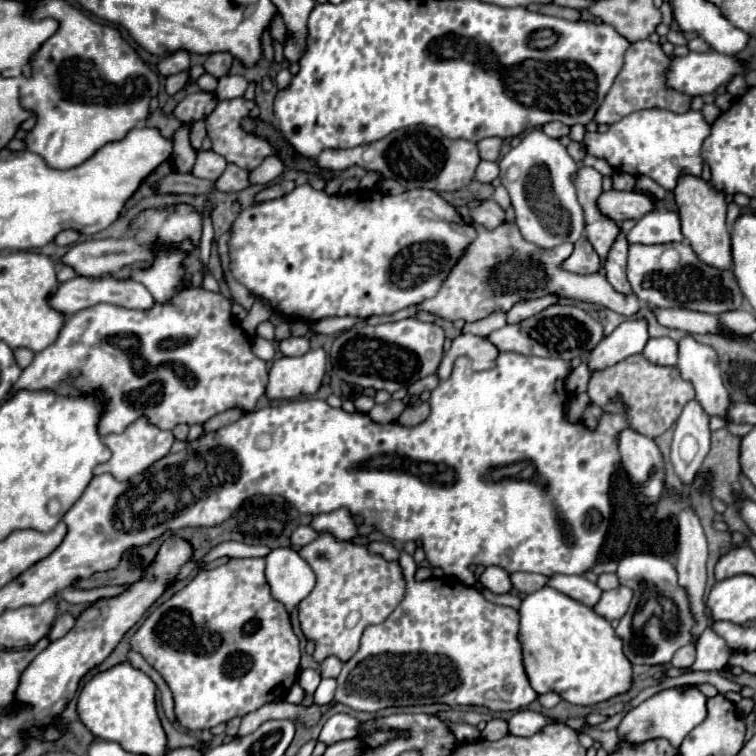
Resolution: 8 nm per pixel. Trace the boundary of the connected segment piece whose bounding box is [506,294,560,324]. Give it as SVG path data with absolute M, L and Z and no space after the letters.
M542 296L542 298L536 298L536 300L524 300L520 304L514 304L510 310L508 310L508 324L518 324L522 320L528 320L532 316L536 316L538 312L542 312L544 308L556 304L560 300L560 296Z

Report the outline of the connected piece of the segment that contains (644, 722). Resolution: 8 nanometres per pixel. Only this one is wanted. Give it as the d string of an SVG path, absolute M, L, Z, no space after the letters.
M674 688L662 690L656 696L644 700L636 708L632 708L618 726L618 736L626 738L630 744L640 744L650 738L666 738L670 744L678 746L702 720L706 718L706 696L696 688L686 692L678 692Z

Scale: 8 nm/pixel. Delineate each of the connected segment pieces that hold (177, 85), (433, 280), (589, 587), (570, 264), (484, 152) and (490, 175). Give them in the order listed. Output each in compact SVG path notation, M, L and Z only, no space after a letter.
M188 70L171 75L165 79L165 90L172 96L183 88L187 84L188 80Z
M302 184L296 186L290 194L278 198L278 200L268 200L262 204L254 204L250 208L246 208L234 222L232 226L234 234L230 238L230 272L232 276L244 284L254 296L264 298L270 302L270 306L274 310L280 310L284 316L288 318L304 318L304 320L322 320L322 318L330 318L330 316L382 316L382 314L394 314L402 308L420 304L426 298L436 296L436 292L440 290L440 284L444 282L444 276L448 276L448 272L460 262L460 256L464 256L464 248L468 248L468 244L472 244L472 240L476 238L476 228L474 224L466 222L458 210L448 204L438 192L432 190L424 190L424 188L416 188L416 190L408 190L404 194L392 196L392 194L382 194L382 192L372 192L372 190L356 190L352 194L336 194L336 196L328 196L326 192L318 192L314 190L310 184Z
M556 574L556 576L548 578L548 586L556 588L558 592L564 592L572 600L578 600L586 606L594 606L602 594L602 590L596 584L592 584L590 580L586 580L584 576Z
M580 236L580 240L574 242L574 252L568 260L564 260L562 268L574 274L594 274L600 268L600 260L592 244L584 236Z
M494 136L494 138L484 138L478 142L478 150L480 150L480 158L482 160L498 160L500 156L500 148L502 148L504 140Z
M480 162L476 168L476 180L478 182L492 182L500 174L500 168L496 162Z

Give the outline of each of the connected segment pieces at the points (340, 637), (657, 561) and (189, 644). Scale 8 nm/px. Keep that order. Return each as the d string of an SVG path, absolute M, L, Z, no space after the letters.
M320 534L312 544L300 548L298 554L316 574L314 590L298 604L302 634L316 644L312 656L318 664L328 656L338 656L346 662L356 654L364 628L384 622L400 600L404 600L406 580L402 568L398 562L388 562L380 554L372 554L368 546L336 540L332 534Z
M652 553L629 554L626 555L626 558L622 558L616 574L620 578L620 584L632 588L632 592L634 592L628 612L620 618L620 624L616 626L616 634L624 640L624 654L628 656L628 660L632 664L650 664L650 666L668 664L678 648L692 642L692 624L696 624L696 620L692 620L688 592L684 592L684 588L680 588L674 564L668 562L666 558L660 558Z
M232 558L212 570L202 568L188 586L160 604L130 640L132 650L142 654L170 686L176 718L188 730L214 728L234 716L254 712L266 702L284 700L290 686L296 682L300 666L298 638L292 632L284 604L272 596L264 570L264 558Z

